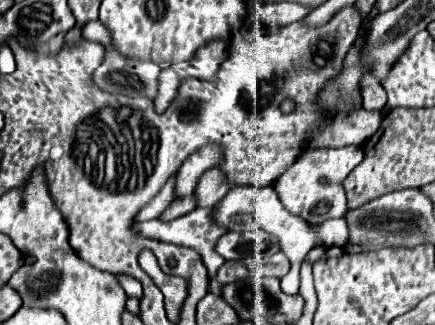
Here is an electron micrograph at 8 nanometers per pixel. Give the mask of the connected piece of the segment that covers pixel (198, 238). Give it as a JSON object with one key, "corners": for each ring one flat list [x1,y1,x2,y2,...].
{"corners":[[196,208,180,218,174,218,172,222,160,222,160,220,150,220,150,222,134,222,134,232,138,232,138,236,142,238,150,238,150,240,162,240,162,242,172,242,172,244,180,244,180,246,188,246,192,250,196,250,206,268,208,268,208,278,214,280,218,268,226,262,222,256,218,256,214,252,214,244,216,240,224,234,222,228,218,228,214,222,212,222,212,208]]}

